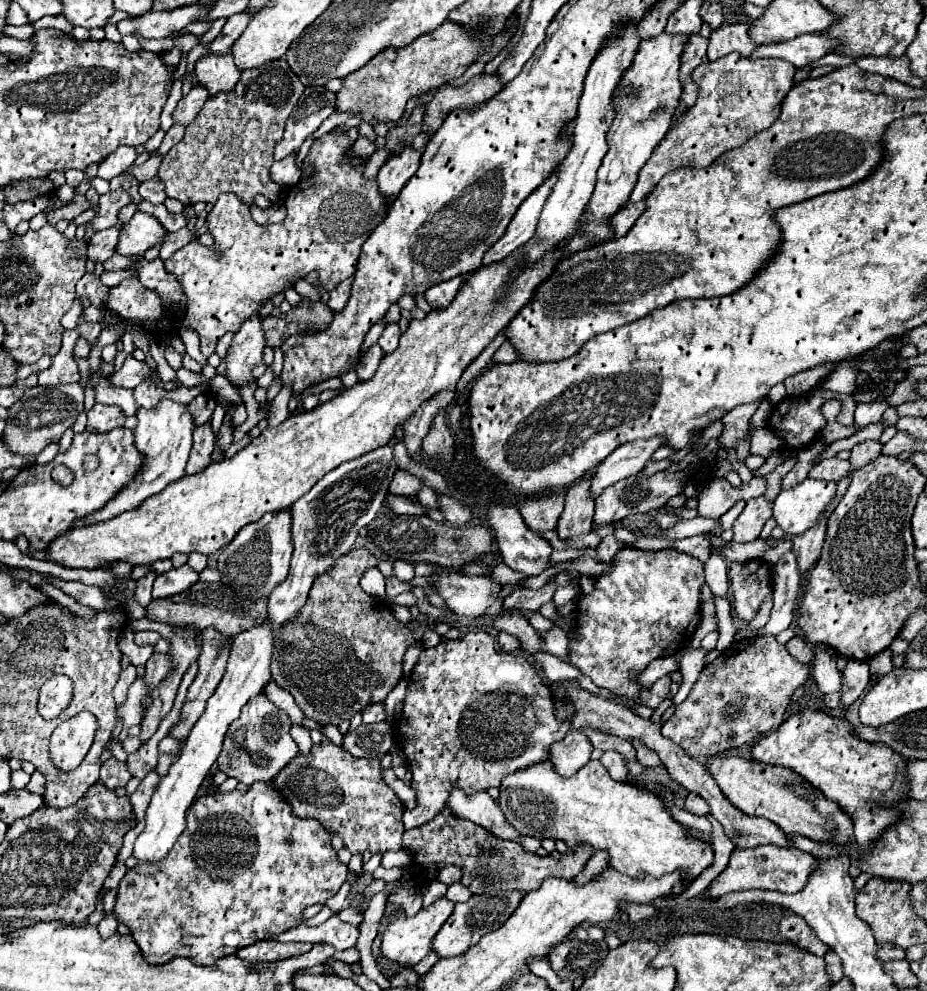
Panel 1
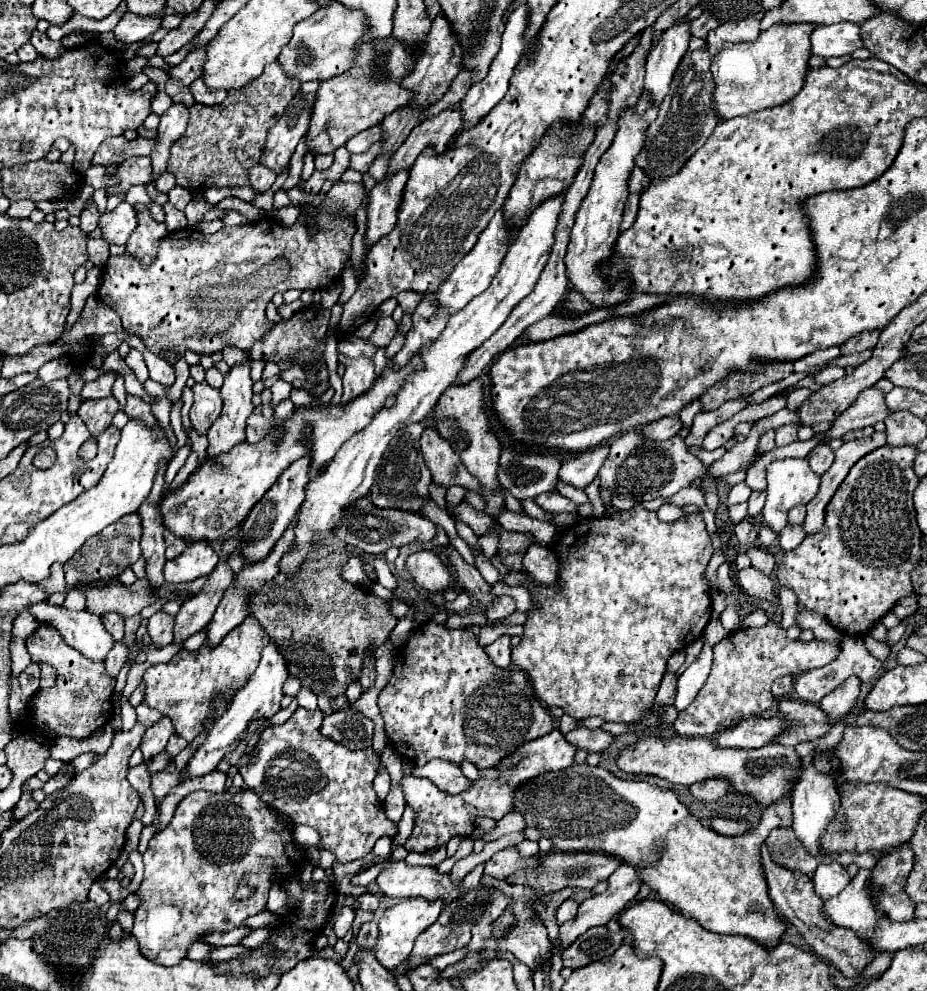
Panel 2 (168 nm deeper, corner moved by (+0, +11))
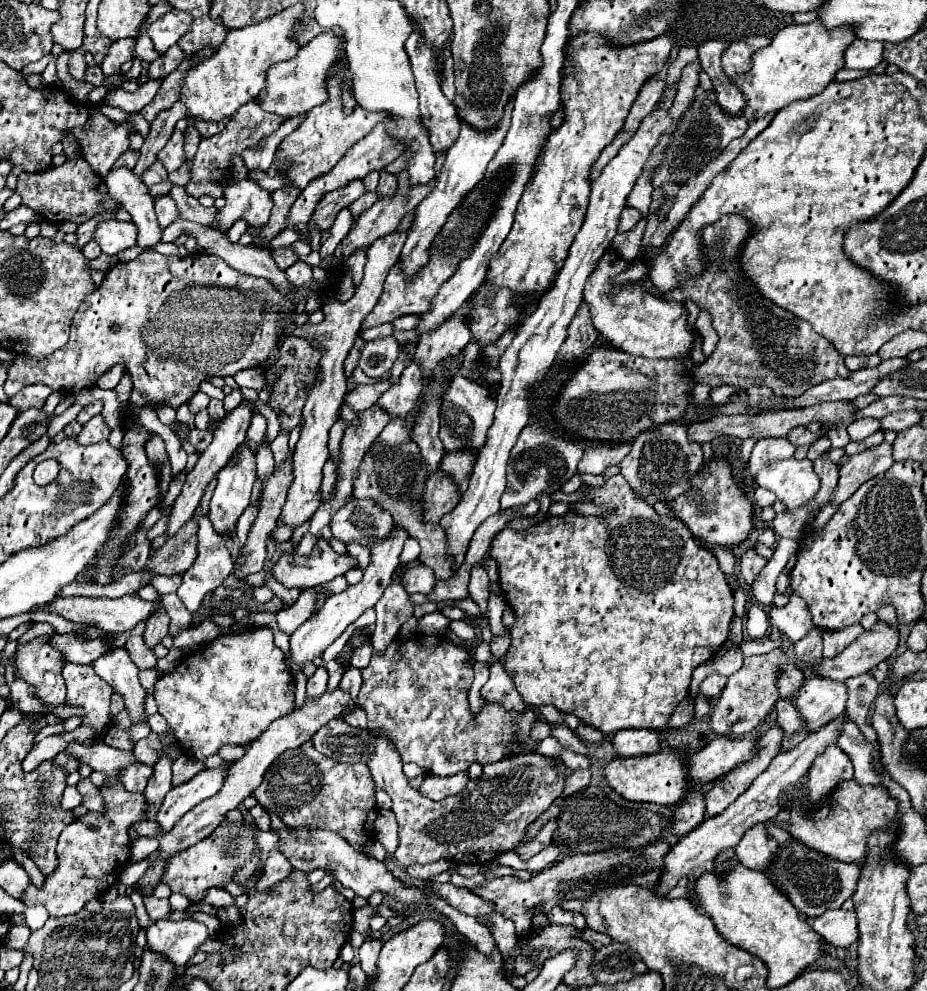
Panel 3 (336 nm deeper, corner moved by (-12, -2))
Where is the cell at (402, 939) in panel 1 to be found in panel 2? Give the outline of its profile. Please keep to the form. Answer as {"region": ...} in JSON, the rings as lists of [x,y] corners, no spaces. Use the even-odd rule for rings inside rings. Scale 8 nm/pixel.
{"region":[[[416,898],[416,900],[404,900],[404,902],[400,902],[400,904],[388,908],[388,910],[382,914],[380,922],[378,922],[380,934],[378,934],[378,944],[376,944],[376,950],[374,950],[378,962],[380,962],[384,968],[388,968],[388,970],[392,970],[392,968],[396,968],[398,964],[402,964],[402,962],[410,956],[416,938],[418,938],[428,926],[432,926],[432,924],[438,920],[442,908],[444,908],[444,904],[440,904],[440,900],[420,900],[420,898]]]}

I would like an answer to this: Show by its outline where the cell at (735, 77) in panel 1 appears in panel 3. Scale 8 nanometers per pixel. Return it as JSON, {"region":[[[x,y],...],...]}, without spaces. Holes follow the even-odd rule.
{"region":[[[812,21],[812,23],[804,23],[804,25],[798,25],[798,23],[792,23],[788,27],[784,27],[768,47],[760,49],[754,53],[754,59],[752,59],[752,69],[750,73],[746,75],[740,75],[736,79],[732,79],[740,91],[744,93],[746,97],[746,109],[744,109],[744,117],[748,121],[754,121],[758,117],[764,117],[772,111],[780,111],[784,109],[786,105],[790,105],[792,101],[798,101],[798,99],[808,99],[816,93],[820,93],[832,79],[834,75],[844,67],[844,49],[856,39],[856,31],[850,27],[850,25],[844,25],[844,27],[836,27],[836,29],[828,29],[822,25],[822,21]]]}

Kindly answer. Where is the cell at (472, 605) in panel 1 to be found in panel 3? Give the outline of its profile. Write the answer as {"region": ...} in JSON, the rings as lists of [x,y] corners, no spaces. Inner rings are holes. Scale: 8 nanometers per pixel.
{"region":[[[422,563],[408,569],[402,575],[402,585],[408,593],[430,593],[434,589],[434,583],[436,583],[436,579],[432,575],[432,569],[428,569]]]}

